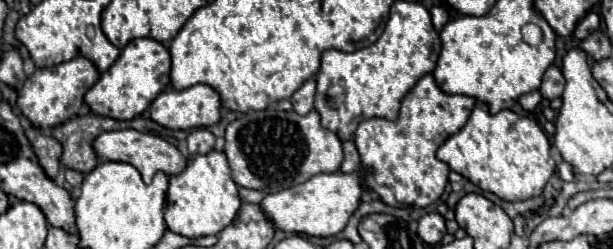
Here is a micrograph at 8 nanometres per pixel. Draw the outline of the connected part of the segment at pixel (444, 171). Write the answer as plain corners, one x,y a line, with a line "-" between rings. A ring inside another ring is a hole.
431,74
423,76
415,88
403,98
399,118
387,122
385,118
363,120
353,136
361,166
369,172
363,178
363,190
375,192
385,204
401,208
425,208
439,200
445,190
449,166
441,162
435,152
437,148
461,126
465,126
475,98
445,94
433,80

